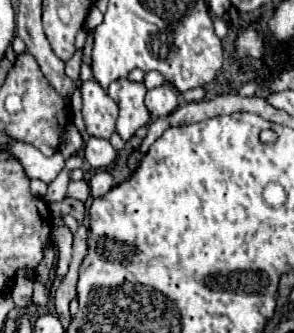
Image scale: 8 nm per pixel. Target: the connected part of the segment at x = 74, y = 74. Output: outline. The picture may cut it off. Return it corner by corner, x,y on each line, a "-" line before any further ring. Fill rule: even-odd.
76,52
68,62
66,62
66,74
74,82
80,80
80,64
82,64
82,52

